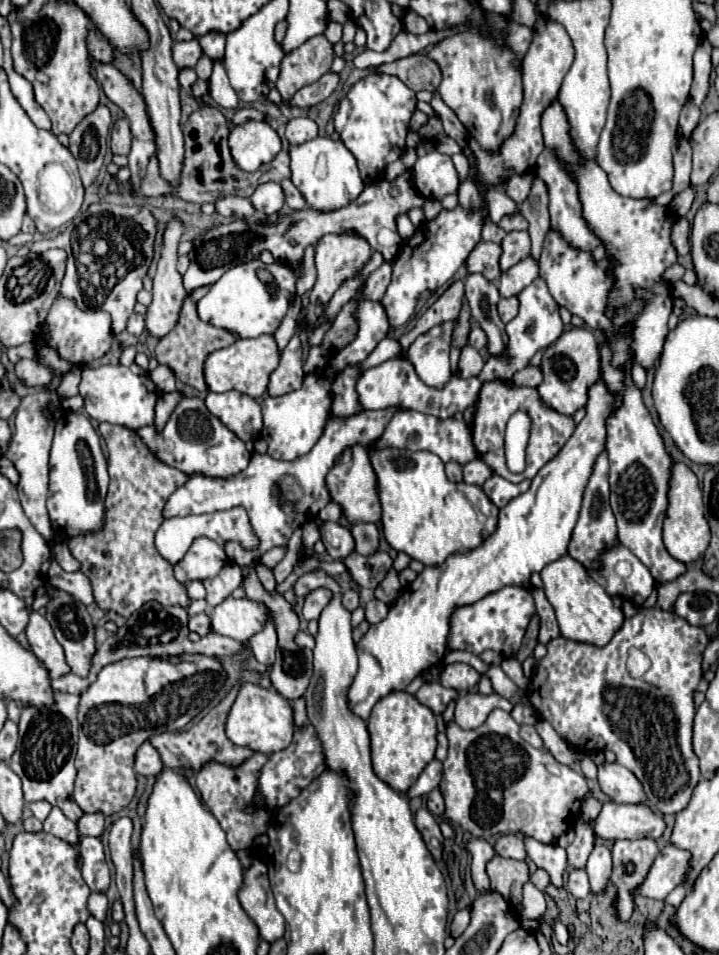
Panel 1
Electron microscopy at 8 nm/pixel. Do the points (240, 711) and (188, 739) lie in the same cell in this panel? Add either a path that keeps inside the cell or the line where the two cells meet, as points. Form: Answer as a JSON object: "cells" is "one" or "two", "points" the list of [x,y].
{"cells":"two","points":[[240,687],[235,701],[228,711],[225,724],[226,735],[237,746],[251,748],[254,753]]}

